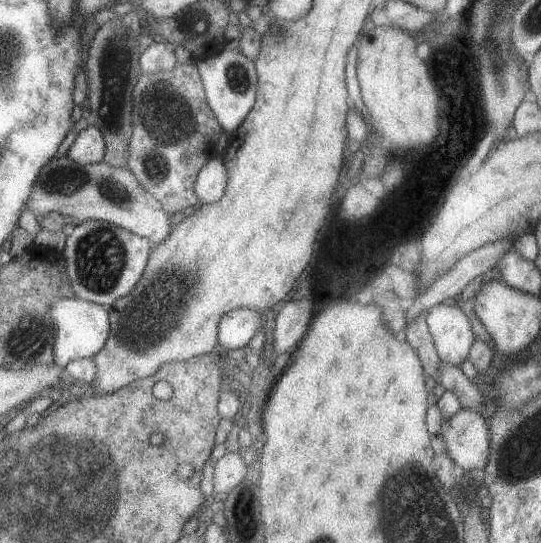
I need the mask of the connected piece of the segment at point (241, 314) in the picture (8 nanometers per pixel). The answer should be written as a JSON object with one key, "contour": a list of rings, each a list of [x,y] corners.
{"contour":[[[238,308],[224,314],[218,324],[218,353],[244,348],[264,324],[258,310]]]}

